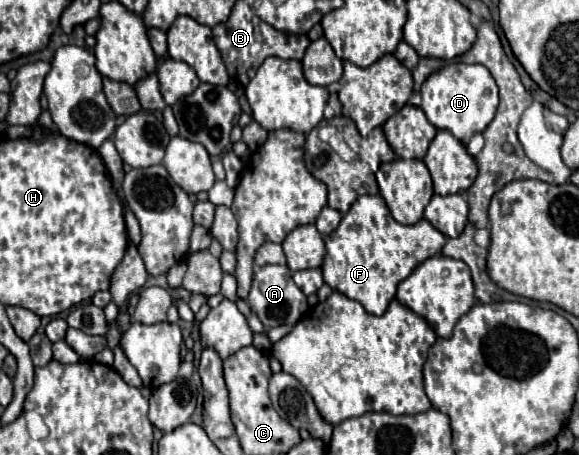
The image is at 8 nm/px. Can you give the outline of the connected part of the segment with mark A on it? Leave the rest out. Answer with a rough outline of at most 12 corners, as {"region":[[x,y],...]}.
{"region":[[287,265],[259,267],[247,301],[265,329],[295,325],[307,297]]}

